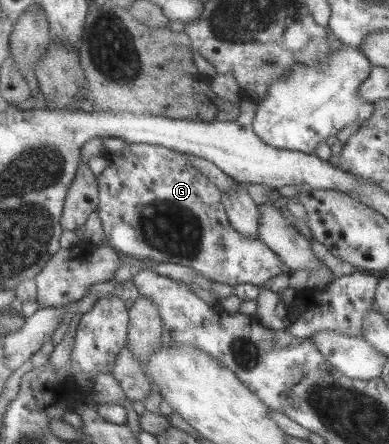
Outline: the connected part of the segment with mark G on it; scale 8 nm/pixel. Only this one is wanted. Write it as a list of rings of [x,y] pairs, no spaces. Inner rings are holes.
[[[127,143],[120,152],[117,152],[117,154],[107,154],[107,166],[105,166],[103,172],[97,176],[96,184],[99,187],[96,214],[99,215],[103,234],[106,234],[108,244],[122,257],[126,256],[131,259],[153,259],[154,261],[159,262],[169,262],[171,260],[173,264],[182,264],[183,266],[192,268],[195,272],[201,274],[209,281],[228,283],[231,286],[248,283],[261,288],[270,278],[272,279],[277,275],[290,273],[287,265],[283,264],[283,261],[277,258],[277,254],[275,254],[275,252],[273,252],[261,239],[258,237],[243,237],[243,235],[237,233],[237,231],[230,226],[222,206],[222,196],[219,192],[219,188],[214,186],[194,167],[191,167],[185,154],[149,143]]]

